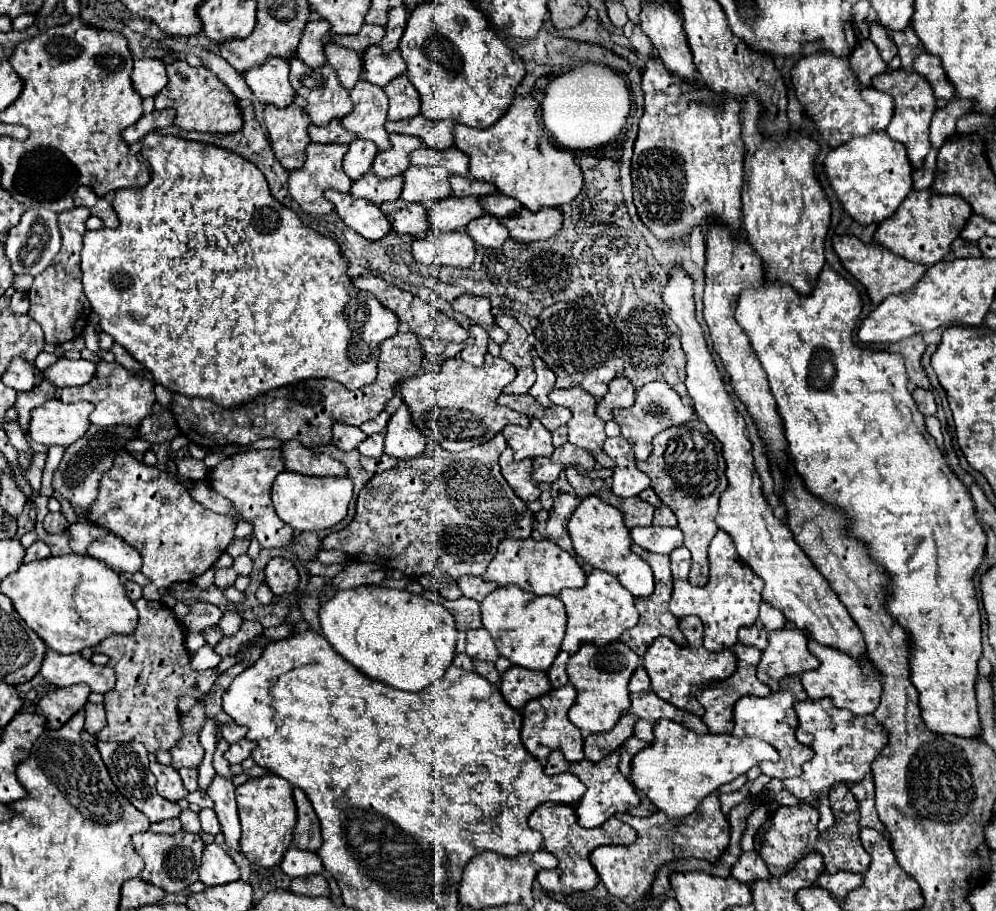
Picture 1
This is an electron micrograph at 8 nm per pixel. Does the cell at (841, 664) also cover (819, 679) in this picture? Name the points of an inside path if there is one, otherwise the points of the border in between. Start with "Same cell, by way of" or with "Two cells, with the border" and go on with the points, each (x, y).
Same cell, by way of (829, 672)

